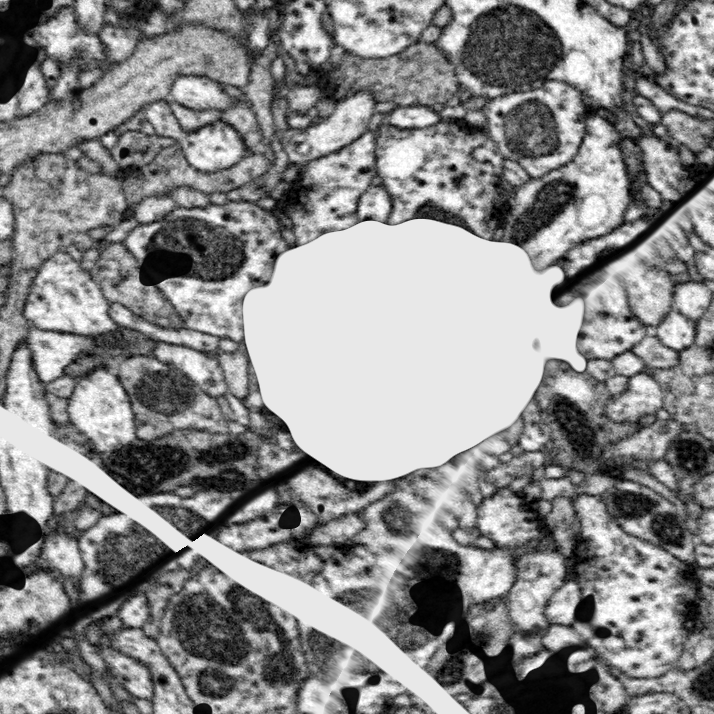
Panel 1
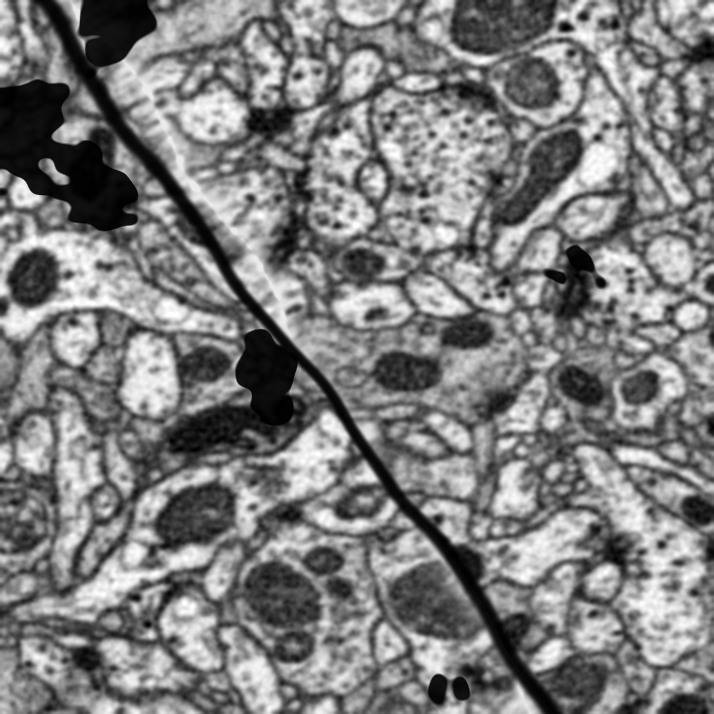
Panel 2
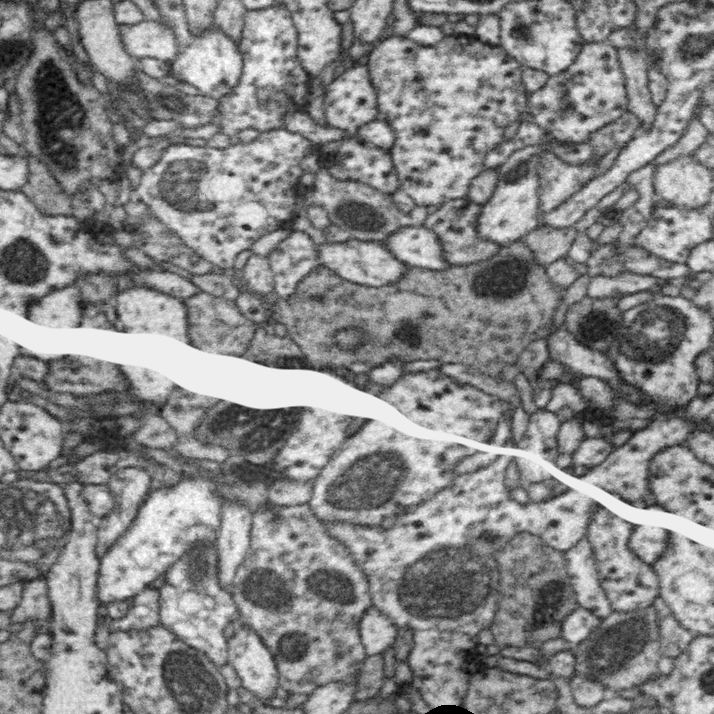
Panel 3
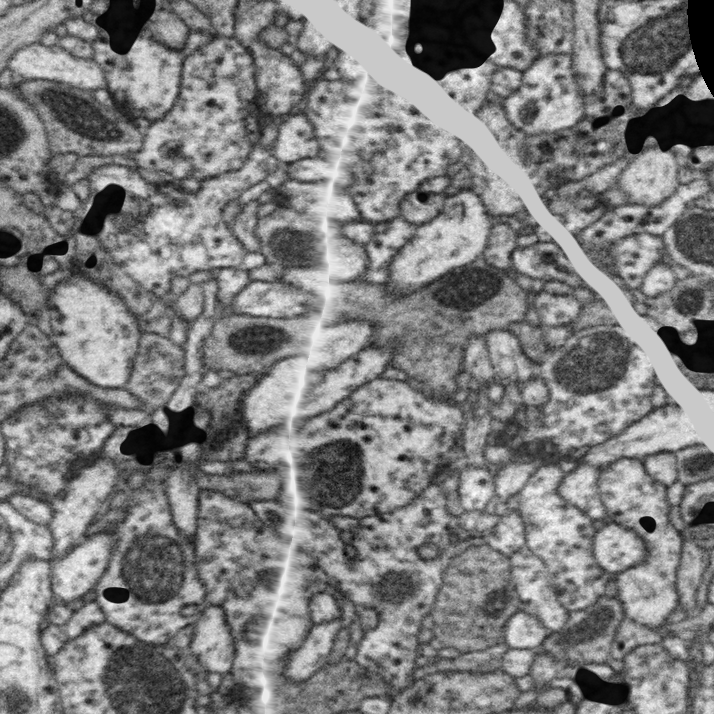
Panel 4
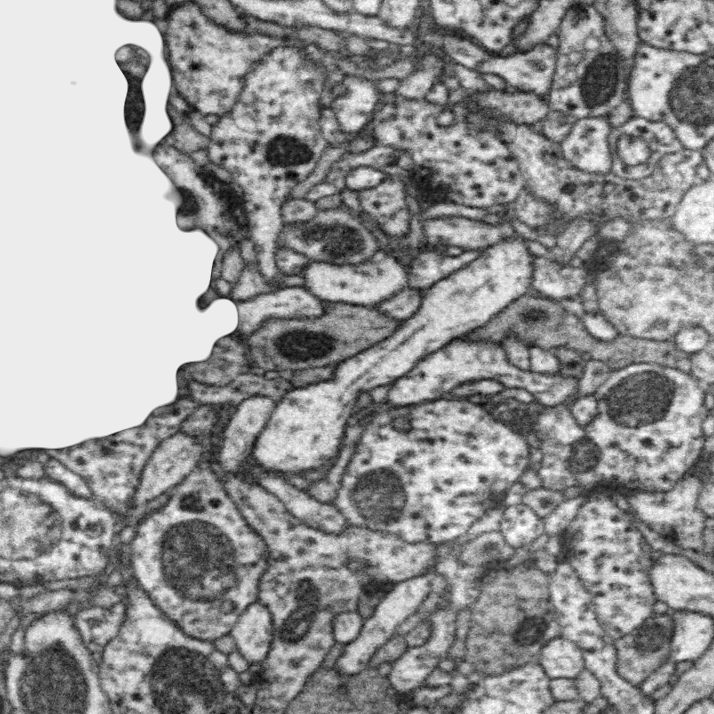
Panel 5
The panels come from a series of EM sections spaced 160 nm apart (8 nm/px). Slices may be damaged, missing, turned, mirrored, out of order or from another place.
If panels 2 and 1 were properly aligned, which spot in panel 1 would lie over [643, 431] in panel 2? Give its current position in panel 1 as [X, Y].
[621, 452]

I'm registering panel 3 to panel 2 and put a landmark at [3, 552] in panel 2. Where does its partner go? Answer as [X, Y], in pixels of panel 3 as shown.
[7, 552]

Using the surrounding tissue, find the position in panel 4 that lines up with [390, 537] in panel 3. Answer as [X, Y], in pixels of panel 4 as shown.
[341, 533]

